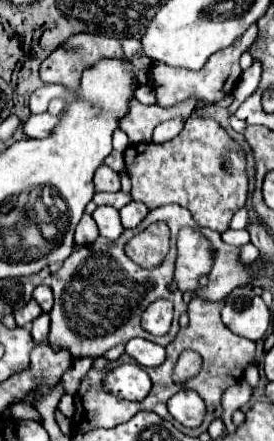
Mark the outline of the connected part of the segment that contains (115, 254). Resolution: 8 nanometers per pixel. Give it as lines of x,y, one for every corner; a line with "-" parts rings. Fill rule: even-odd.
167,204
163,208
155,208
149,216
133,230
125,230
121,238
107,240
97,238
89,246
75,246
71,256
61,264
59,270
51,276
51,290
55,296
51,316
51,332
49,332
49,346
55,350
69,350
75,358
79,356
103,356
109,348
117,344
127,344
131,338
145,338
159,346
167,346
179,332
179,316
187,310
183,302
183,294
179,290
169,290
173,282
175,270
175,238
183,226
195,226
191,212
177,204
-
153,222
167,222
171,228
171,250
167,258
155,268
141,268
131,258
125,256
125,244
139,232
143,232
-
167,298
174,306
173,326
167,336
151,338
151,334
143,334
139,326
139,314
147,308
153,300

